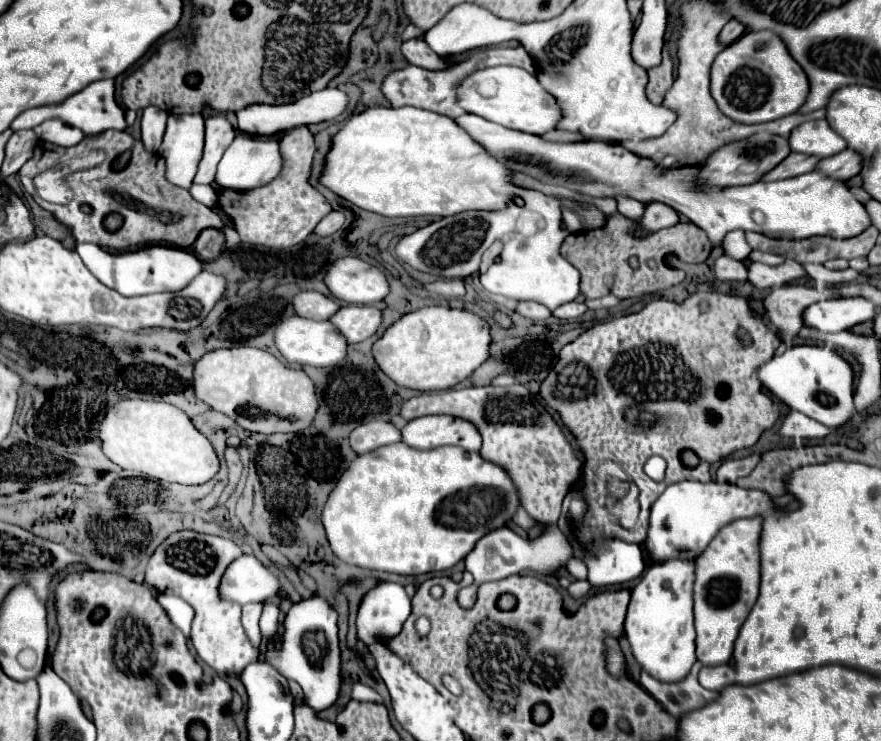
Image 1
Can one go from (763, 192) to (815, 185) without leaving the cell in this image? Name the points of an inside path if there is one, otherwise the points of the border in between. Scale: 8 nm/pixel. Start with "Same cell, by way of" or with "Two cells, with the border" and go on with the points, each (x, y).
Same cell, by way of (762, 193), (794, 200)

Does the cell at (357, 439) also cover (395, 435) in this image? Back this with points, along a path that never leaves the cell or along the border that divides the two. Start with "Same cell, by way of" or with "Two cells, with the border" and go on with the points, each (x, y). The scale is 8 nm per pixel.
Same cell, by way of (375, 427)

